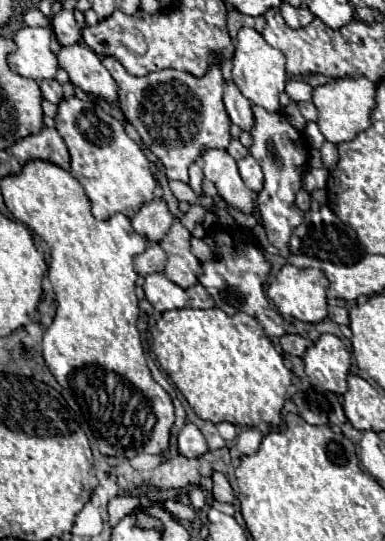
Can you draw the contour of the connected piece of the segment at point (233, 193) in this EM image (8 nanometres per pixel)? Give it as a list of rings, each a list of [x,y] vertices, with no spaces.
[[[208,149],[202,155],[204,161],[204,177],[210,179],[218,195],[234,209],[244,213],[254,213],[254,197],[256,193],[246,189],[244,181],[238,175],[236,159],[232,159],[224,149]]]

